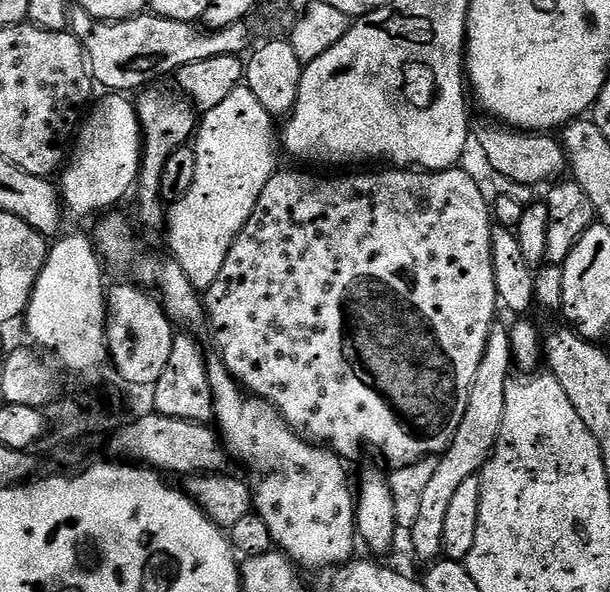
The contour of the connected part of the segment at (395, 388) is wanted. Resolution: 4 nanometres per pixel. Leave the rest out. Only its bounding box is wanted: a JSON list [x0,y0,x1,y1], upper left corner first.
[202,167,498,467]

